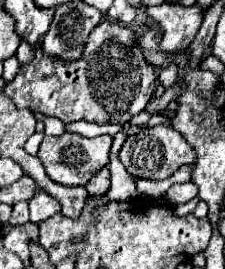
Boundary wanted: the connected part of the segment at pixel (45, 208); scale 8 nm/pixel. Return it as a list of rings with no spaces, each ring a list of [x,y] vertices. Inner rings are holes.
[[[38,192],[32,200],[30,200],[30,222],[38,224],[54,214],[60,212],[60,204],[56,198],[52,198],[46,192]]]

